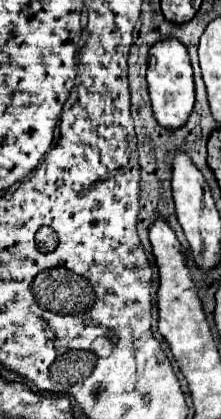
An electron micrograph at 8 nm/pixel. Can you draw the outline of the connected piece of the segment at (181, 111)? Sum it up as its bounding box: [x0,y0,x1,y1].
[148,38,194,130]

